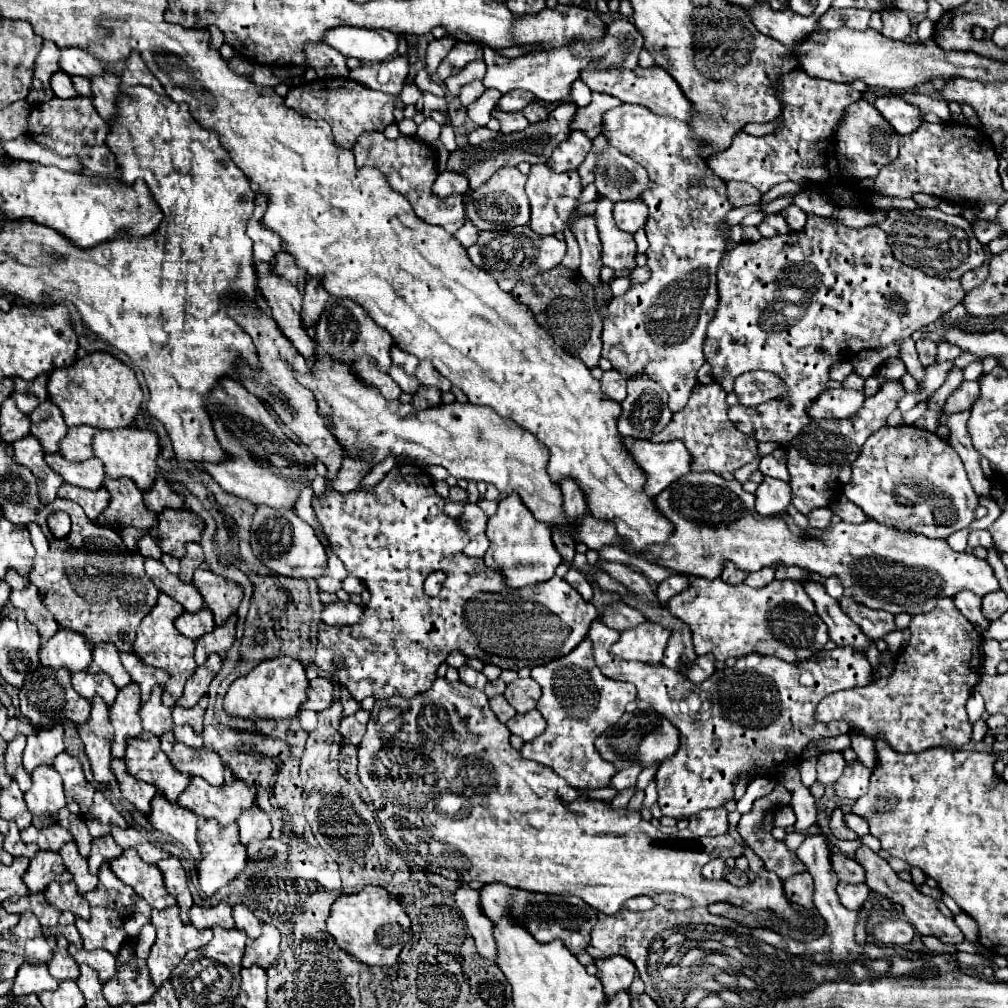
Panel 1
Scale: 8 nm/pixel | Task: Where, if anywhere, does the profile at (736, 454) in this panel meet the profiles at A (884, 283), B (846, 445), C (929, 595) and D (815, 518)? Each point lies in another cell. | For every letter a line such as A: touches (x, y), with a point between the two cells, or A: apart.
A: touches (738, 428)
B: apart
C: touches (707, 471)
D: apart

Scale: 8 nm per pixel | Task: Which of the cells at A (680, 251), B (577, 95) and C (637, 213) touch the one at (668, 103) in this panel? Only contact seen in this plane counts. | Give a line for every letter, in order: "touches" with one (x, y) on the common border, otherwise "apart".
A: touches (655, 112)
B: touches (586, 84)
C: apart

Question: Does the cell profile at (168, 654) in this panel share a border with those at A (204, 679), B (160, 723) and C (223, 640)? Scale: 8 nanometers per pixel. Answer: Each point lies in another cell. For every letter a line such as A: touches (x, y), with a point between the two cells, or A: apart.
A: touches (184, 684)
B: touches (162, 701)
C: touches (194, 653)

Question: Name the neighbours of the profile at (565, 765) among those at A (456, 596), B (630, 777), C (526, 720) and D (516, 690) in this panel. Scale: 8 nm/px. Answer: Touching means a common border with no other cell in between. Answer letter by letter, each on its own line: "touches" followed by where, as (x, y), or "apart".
A: touches (545, 662)
B: touches (612, 777)
C: touches (545, 725)
D: touches (540, 689)

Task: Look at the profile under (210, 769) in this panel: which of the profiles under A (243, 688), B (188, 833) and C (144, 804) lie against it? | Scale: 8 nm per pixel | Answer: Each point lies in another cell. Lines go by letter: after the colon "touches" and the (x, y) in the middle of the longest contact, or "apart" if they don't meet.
A: apart
B: apart
C: apart

